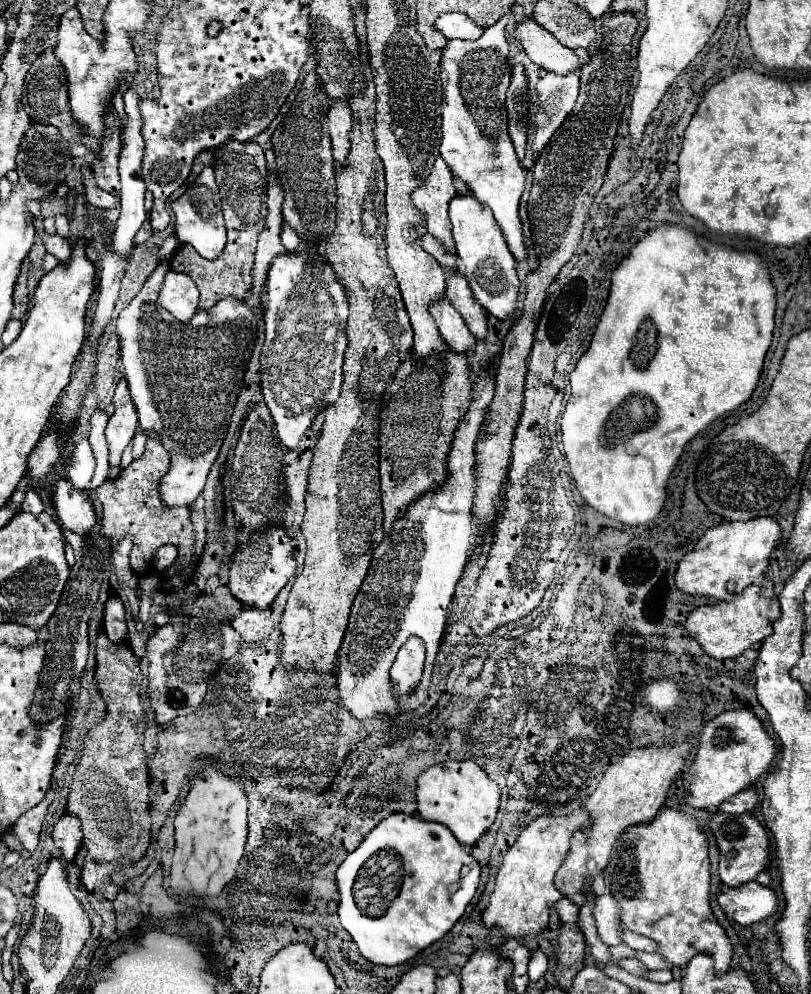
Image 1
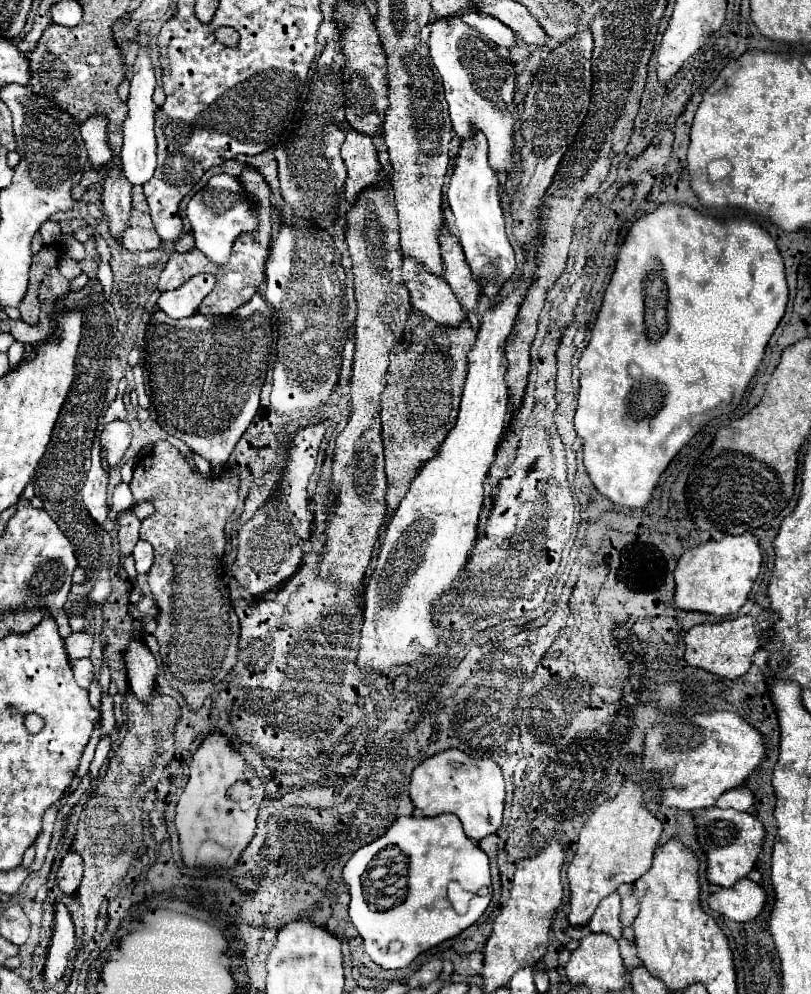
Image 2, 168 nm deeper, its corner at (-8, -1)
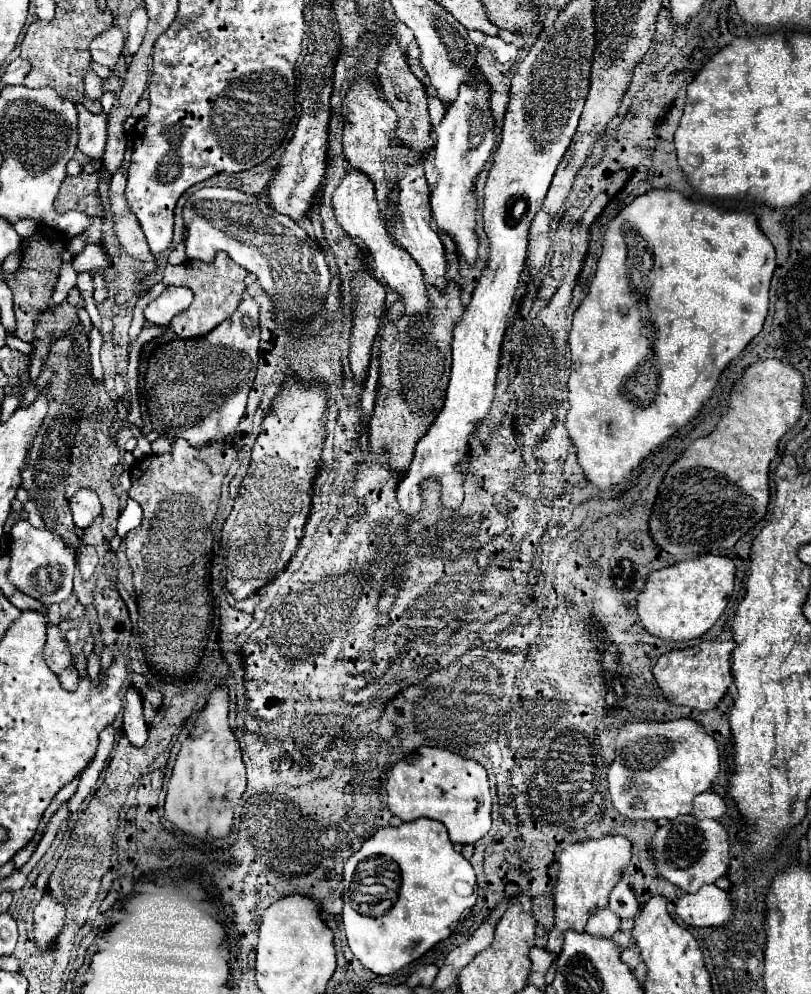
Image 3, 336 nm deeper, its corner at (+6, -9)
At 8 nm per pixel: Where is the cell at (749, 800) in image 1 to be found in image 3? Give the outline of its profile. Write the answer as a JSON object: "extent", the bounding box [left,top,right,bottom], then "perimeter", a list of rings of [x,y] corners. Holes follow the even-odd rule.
{"extent":[692,791,728,819],"perimeter":[[[706,791],[694,799],[692,815],[698,819],[708,819],[708,817],[720,819],[722,815],[726,815],[726,811],[728,811],[726,801],[720,795],[716,795],[714,791]]]}

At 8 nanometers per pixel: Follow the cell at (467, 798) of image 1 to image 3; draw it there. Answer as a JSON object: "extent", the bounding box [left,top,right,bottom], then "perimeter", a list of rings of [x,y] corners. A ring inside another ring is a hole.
{"extent":[388,747,492,845],"perimeter":[[[418,747],[416,753],[396,763],[388,777],[388,807],[402,821],[430,817],[442,821],[450,833],[452,843],[468,845],[482,839],[490,831],[492,795],[488,787],[486,769],[456,753],[436,747]]]}

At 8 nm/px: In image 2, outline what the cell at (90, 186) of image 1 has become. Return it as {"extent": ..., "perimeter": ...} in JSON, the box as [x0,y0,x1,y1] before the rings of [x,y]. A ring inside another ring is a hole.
{"extent":[82,115,112,167],"perimeter":[[[92,115],[82,125],[82,139],[88,149],[88,157],[92,167],[102,167],[112,159],[112,151],[108,147],[108,117],[106,115]]]}

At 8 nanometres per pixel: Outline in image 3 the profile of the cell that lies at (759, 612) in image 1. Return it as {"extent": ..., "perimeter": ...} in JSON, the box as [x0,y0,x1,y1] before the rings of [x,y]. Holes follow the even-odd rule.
{"extent":[654,641,732,709],"perimeter":[[[700,641],[698,645],[684,647],[684,649],[672,649],[664,653],[656,667],[654,667],[654,679],[664,691],[664,695],[678,705],[688,705],[692,709],[712,709],[726,693],[732,683],[732,671],[730,671],[730,649],[728,645],[720,645],[718,641]]]}

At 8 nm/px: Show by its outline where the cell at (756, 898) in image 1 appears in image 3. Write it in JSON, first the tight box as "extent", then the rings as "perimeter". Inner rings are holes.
{"extent":[676,885,736,927],"perimeter":[[[708,885],[694,895],[684,895],[676,903],[676,915],[690,927],[728,925],[734,917],[736,905],[728,891]]]}

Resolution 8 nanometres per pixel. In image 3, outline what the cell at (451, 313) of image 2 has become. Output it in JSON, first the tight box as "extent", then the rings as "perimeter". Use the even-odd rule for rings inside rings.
{"extent":[332,169,430,315],"perimeter":[[[348,169],[346,177],[340,181],[340,185],[334,191],[332,209],[334,209],[334,215],[336,215],[338,223],[342,225],[342,229],[370,251],[370,255],[374,259],[372,267],[374,267],[376,277],[380,281],[384,281],[392,291],[398,293],[400,301],[406,307],[406,313],[418,315],[418,313],[428,311],[430,299],[428,299],[428,287],[422,277],[422,269],[408,255],[408,251],[402,245],[398,245],[396,239],[386,231],[384,219],[378,209],[376,193],[374,193],[374,183],[368,179],[368,175],[362,171],[356,171],[356,169]]]}

